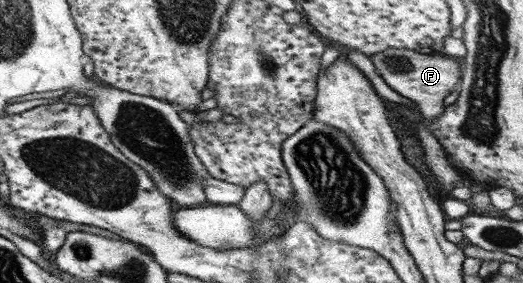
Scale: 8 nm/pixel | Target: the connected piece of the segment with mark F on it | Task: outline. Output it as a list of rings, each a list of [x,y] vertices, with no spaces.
[[[388,48],[378,54],[367,56],[375,72],[386,85],[396,91],[418,108],[424,120],[431,120],[444,111],[443,99],[454,91],[454,85],[460,80],[462,69],[459,59],[449,58],[444,55],[423,55],[414,51]]]

